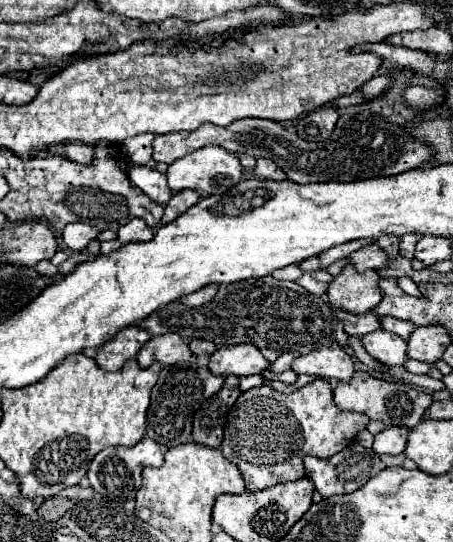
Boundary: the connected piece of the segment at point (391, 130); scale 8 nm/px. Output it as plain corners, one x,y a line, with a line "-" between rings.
343,114
333,130
333,134
323,142
307,142
301,140
297,134
285,130
279,122
261,120
261,118
243,118
231,122
229,126
215,126
203,124
193,132
173,132
157,136
153,142
153,160
157,162
175,162
187,154
203,146
221,146
233,154
245,152
253,154
255,158
263,156
273,160
279,168
285,170
287,178
297,184
309,182
355,182
365,178
379,178
379,176
395,176
417,168
419,164
427,162
433,152
429,146
415,142
407,130
389,122
389,118
379,114

